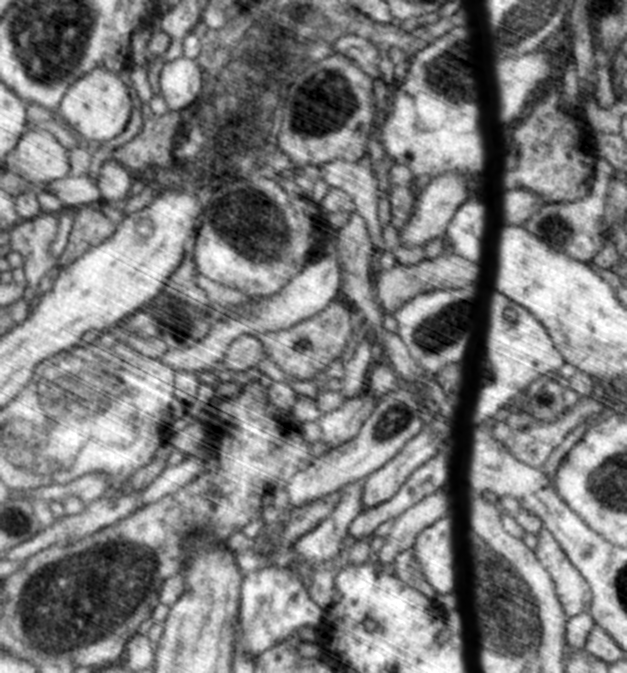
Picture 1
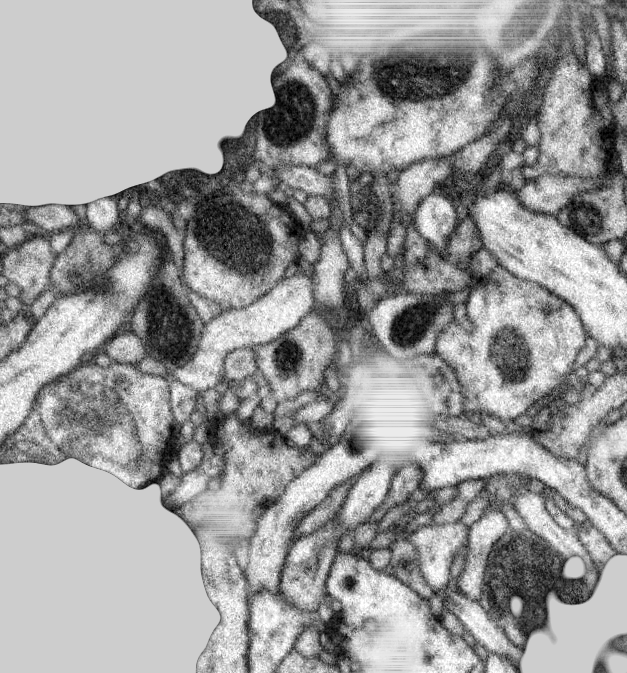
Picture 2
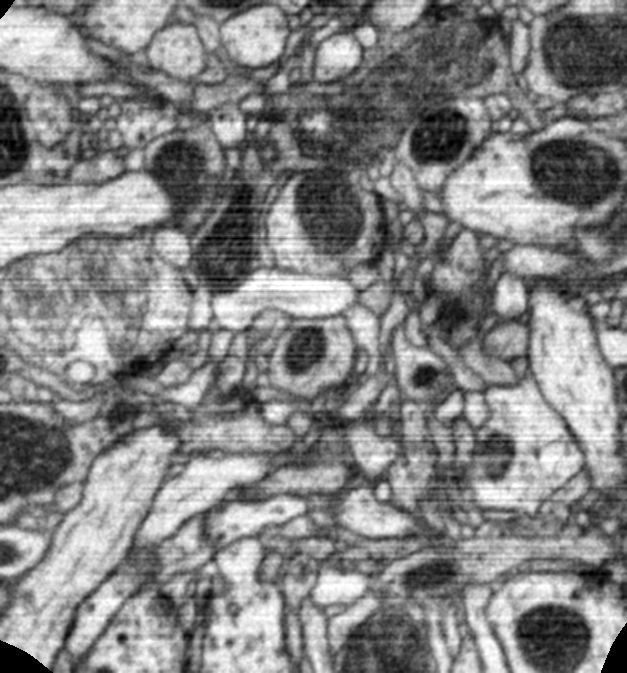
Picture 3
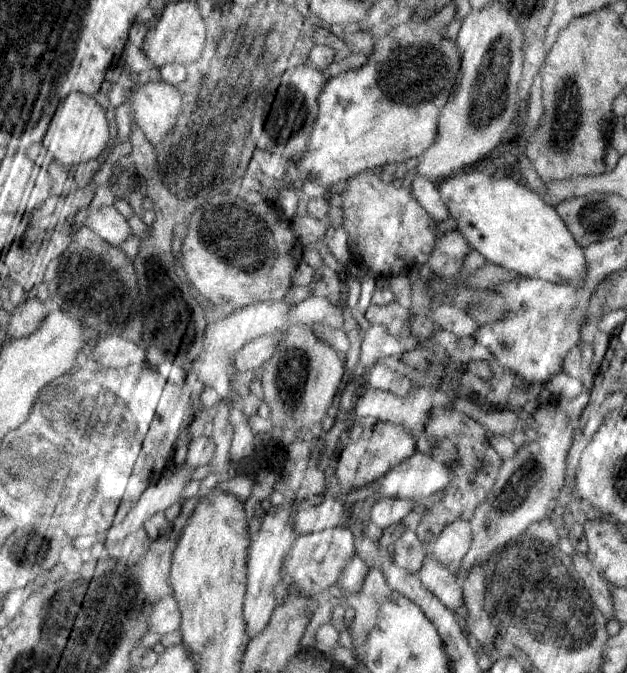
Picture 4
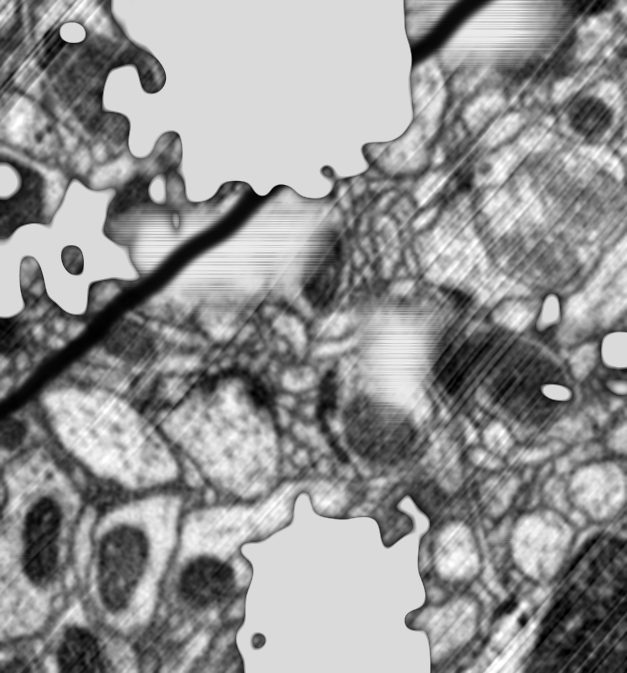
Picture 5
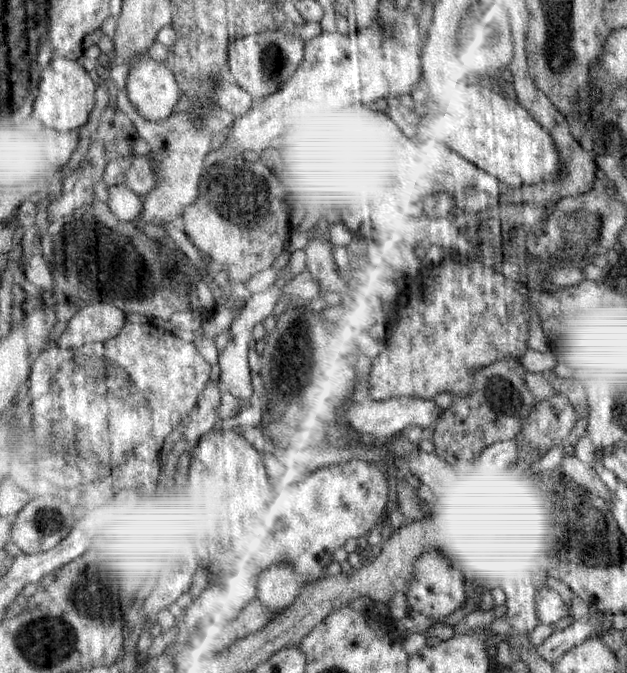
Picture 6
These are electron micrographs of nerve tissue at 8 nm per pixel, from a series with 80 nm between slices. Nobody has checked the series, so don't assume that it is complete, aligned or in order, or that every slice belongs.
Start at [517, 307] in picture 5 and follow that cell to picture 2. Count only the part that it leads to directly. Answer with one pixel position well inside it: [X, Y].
[127, 348]

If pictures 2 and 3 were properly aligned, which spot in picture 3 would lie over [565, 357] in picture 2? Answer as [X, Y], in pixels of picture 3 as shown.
[541, 492]

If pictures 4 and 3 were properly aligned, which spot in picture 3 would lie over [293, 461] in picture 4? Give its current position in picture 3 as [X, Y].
[256, 432]

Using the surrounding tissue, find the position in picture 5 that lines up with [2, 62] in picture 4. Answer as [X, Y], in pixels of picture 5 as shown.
[614, 615]

